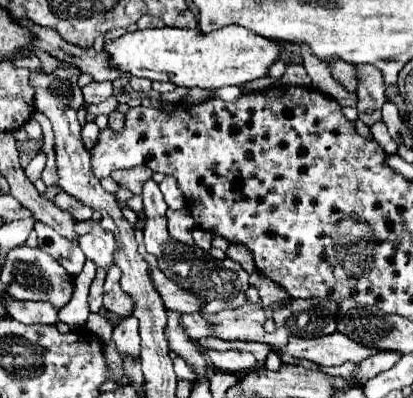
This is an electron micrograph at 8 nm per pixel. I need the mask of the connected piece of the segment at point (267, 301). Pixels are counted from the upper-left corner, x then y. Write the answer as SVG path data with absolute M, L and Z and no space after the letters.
M252 273L252 275L250 275L250 285L258 287L260 301L262 301L262 305L264 305L266 315L268 315L268 321L266 321L266 325L264 325L266 331L274 331L270 305L272 305L272 303L282 303L282 301L286 301L286 299L288 299L288 293L286 293L282 287L278 287L274 281L270 281L270 279L266 279L266 277L258 275L258 273Z

